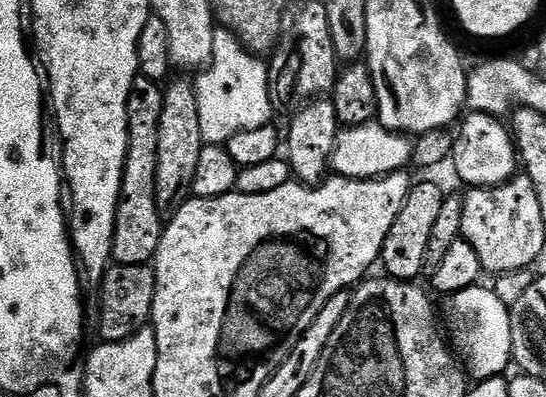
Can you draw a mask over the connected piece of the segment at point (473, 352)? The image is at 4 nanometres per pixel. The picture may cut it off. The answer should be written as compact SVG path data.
M476 285L446 296L441 315L449 332L449 343L472 380L494 379L513 363L511 354L511 312L490 286Z

